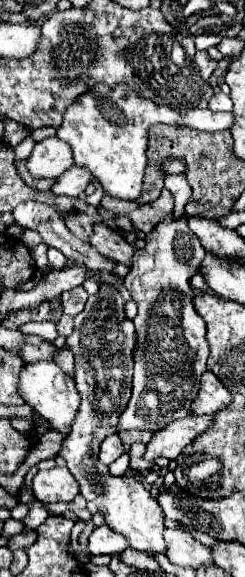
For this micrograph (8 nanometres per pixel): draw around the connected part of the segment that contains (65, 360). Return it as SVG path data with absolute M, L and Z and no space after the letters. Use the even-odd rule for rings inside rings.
M67 348L59 349L59 352L55 354L55 363L67 374L72 377L75 375L74 369L74 356L72 352Z

